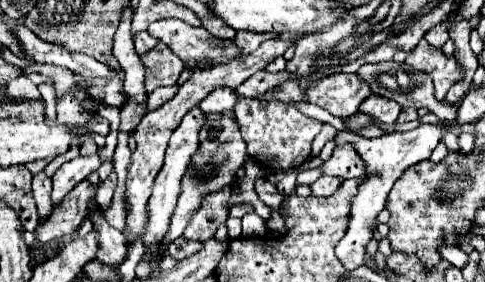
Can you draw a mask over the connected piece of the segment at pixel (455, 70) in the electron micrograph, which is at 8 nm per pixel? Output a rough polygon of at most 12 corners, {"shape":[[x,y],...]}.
{"shape":[[424,38],[406,64],[432,76],[436,94],[446,94],[464,74],[456,56]]}

